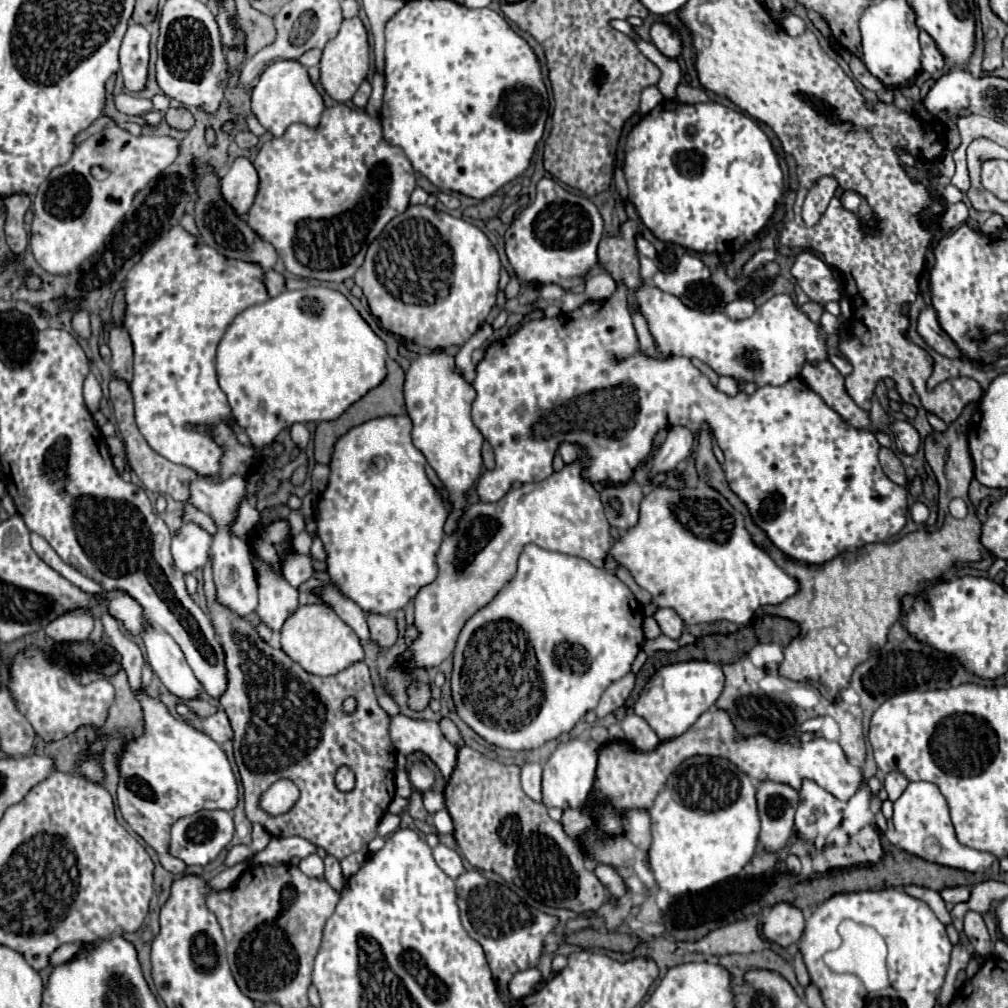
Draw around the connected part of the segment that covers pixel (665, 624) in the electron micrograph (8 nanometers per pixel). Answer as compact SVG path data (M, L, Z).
M659 608L657 614L655 614L655 620L659 622L661 630L665 636L673 638L673 640L679 640L681 634L683 634L683 620L679 618L679 614L671 608Z

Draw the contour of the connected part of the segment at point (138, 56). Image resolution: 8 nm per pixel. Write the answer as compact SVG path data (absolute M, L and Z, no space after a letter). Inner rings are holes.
M131 24L123 38L119 52L121 74L125 80L125 88L131 92L141 92L147 86L149 38L151 34L139 24Z

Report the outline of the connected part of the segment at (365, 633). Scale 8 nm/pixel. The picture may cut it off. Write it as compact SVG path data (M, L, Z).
M323 588L323 590L315 590L317 596L321 596L337 614L343 622L347 622L355 634L363 640L363 642L371 642L371 632L369 632L369 626L367 626L367 620L365 620L365 614L363 610L351 602L349 598L343 598L339 592L335 592L333 588Z

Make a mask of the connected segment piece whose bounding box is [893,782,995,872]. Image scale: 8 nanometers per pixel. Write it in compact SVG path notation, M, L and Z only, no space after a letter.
M909 782L907 790L901 794L901 798L893 802L893 808L895 808L893 826L901 834L899 846L905 852L915 854L927 862L935 862L935 864L943 864L943 866L967 870L967 872L977 872L977 870L989 868L993 864L993 860L995 860L993 854L979 852L979 850L961 846L957 842L955 830L953 830L951 818L949 818L947 802L935 784L931 784L931 782Z

